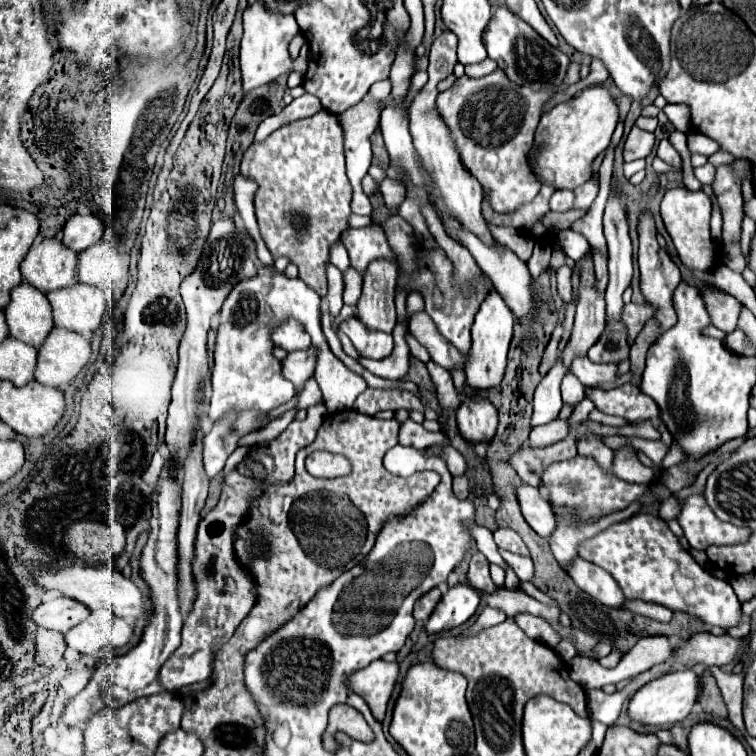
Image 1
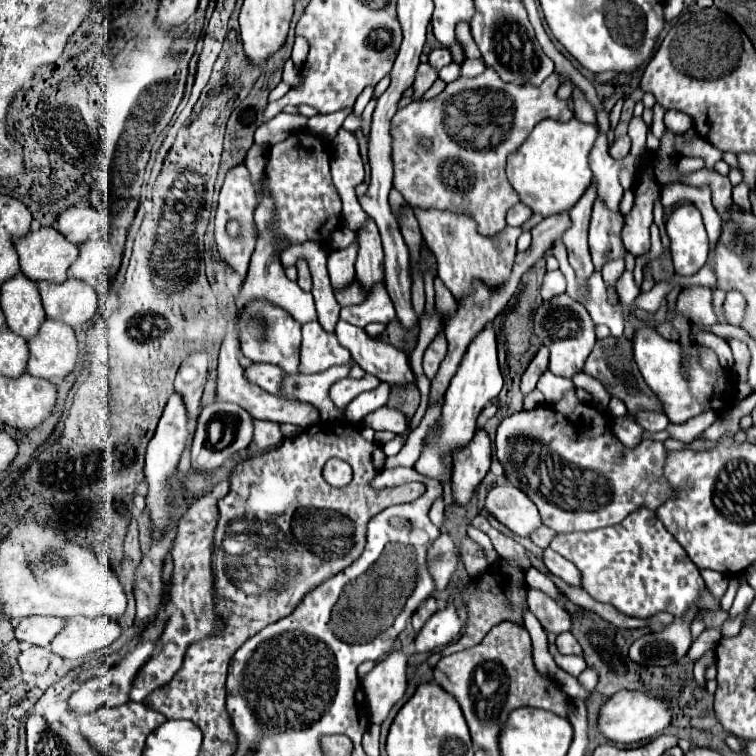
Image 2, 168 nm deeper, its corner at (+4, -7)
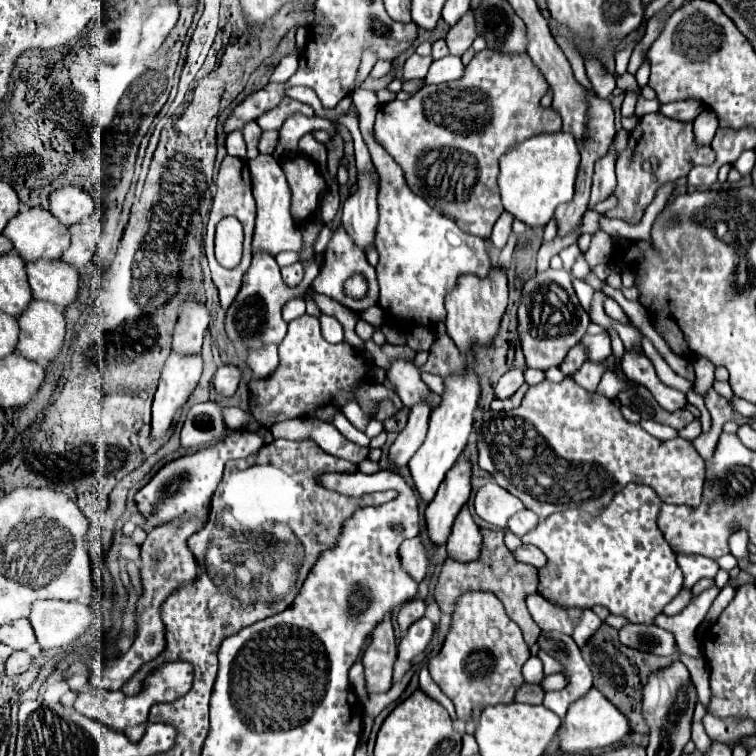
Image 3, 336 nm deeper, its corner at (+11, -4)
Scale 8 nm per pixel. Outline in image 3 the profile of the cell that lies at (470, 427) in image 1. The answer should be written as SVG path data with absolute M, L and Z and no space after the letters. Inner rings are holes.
M466 454L456 460L456 464L448 470L448 476L438 488L438 494L426 508L426 528L430 540L442 544L448 540L448 532L460 508L470 498L470 480L472 480L472 464Z

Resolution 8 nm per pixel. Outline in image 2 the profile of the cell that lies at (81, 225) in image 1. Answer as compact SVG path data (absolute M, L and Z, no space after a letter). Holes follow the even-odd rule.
M67 207L57 217L57 231L71 243L81 245L99 227L99 213L93 207Z

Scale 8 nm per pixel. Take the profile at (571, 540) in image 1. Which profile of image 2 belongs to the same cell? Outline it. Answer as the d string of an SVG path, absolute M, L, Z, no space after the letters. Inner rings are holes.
M541 525L541 527L535 529L535 531L531 531L531 535L529 535L529 539L531 539L535 545L539 545L541 549L549 547L549 543L551 543L553 537L555 537L555 531L551 531L551 529L545 527L545 525Z

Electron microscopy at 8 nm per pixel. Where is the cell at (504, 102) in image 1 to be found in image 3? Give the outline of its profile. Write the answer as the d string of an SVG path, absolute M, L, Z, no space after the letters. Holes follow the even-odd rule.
M482 50L466 66L460 80L448 84L428 84L404 102L392 100L382 104L376 114L374 136L402 168L408 188L414 194L422 196L440 214L452 218L464 232L488 240L492 224L504 212L496 188L498 158L512 144L518 144L528 136L558 132L562 128L560 114L554 108L544 108L540 104L546 92L548 82L528 56L500 56L498 52Z

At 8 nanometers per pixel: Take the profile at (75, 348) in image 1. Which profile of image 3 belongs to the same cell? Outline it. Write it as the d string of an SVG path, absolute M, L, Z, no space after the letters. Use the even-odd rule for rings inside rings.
M32 300L26 312L18 318L20 340L16 352L26 360L46 366L62 350L66 336L64 314L48 302Z

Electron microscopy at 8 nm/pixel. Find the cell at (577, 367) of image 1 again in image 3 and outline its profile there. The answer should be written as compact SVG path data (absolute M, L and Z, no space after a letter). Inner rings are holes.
M550 268L550 272L534 274L524 284L518 308L518 334L528 368L548 370L552 366L560 366L568 350L582 340L588 324L590 318L574 294L568 272Z

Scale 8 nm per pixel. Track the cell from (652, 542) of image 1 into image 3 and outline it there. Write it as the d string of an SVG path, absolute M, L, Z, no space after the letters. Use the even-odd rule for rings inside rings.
M628 484L596 520L588 520L576 510L542 520L538 528L522 538L524 544L534 544L548 556L548 564L538 570L540 594L576 608L602 604L612 614L624 616L634 624L652 624L654 616L662 612L682 586L676 554L656 526L660 504L662 500L652 488Z

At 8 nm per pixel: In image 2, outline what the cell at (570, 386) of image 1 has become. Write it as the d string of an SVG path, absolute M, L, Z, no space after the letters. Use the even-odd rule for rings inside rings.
M545 371L541 377L539 377L539 383L537 383L537 389L545 395L545 401L547 403L555 403L559 401L559 397L563 397L563 393L567 389L573 389L573 381L569 379L563 379L563 377L555 377L551 371Z

